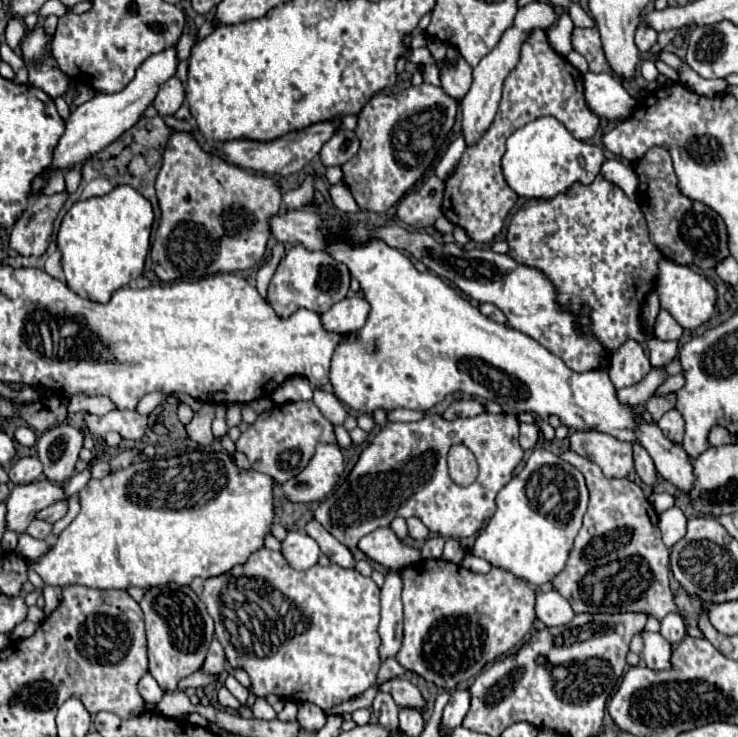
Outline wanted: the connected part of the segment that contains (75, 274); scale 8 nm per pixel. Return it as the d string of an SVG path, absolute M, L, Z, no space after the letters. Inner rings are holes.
M116 185L102 197L74 203L64 215L56 237L66 285L90 301L110 301L118 289L142 273L144 259L150 251L152 223L154 213L150 201L130 185Z

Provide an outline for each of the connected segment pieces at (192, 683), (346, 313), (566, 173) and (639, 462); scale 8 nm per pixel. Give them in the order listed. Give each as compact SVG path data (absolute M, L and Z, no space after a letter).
M198 671L198 673L192 673L190 677L182 679L182 681L178 683L176 691L186 691L186 687L202 687L202 685L208 685L208 683L212 683L212 681L216 681L216 679L218 679L216 675L210 677L210 675L202 673L202 671Z
M360 295L346 297L336 305L332 305L332 309L322 315L322 325L328 331L352 333L364 327L368 313L370 313L370 305L364 297Z
M540 117L516 129L506 143L502 173L510 189L526 199L550 199L564 193L574 181L588 185L600 173L604 163L602 147L570 137L570 131L554 117Z
M634 443L634 465L636 465L636 473L640 475L640 479L648 485L654 485L656 481L656 467L654 467L654 461L652 457L648 455L648 451L640 445L640 443Z

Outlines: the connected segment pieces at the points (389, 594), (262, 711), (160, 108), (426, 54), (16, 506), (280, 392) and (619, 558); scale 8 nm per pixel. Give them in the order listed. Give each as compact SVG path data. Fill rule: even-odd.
M392 569L386 575L386 581L382 585L382 611L380 611L380 661L386 661L388 657L396 657L400 645L402 645L402 579L398 577L398 569Z
M256 697L256 703L252 705L252 713L256 719L266 719L266 721L276 717L276 711L272 709L272 705L264 697Z
M170 77L166 83L160 85L152 105L156 107L158 115L174 115L182 103L184 103L184 85L178 77Z
M428 47L414 49L414 51L412 51L410 61L412 61L414 65L420 65L420 63L436 63L436 59L432 57L432 53L430 53L430 49L428 49Z
M48 479L34 481L28 485L16 485L12 489L12 495L8 497L8 529L22 533L26 531L28 523L34 519L34 515L58 501L68 501L64 495L62 485L56 485Z
M289 377L275 389L270 397L277 405L308 401L312 399L312 385L306 381L306 377Z
M566 451L560 457L578 467L586 477L590 503L582 531L574 541L574 551L566 567L552 581L556 591L570 601L574 613L644 611L658 621L668 613L676 613L678 609L668 585L670 551L660 537L658 513L642 489L628 479L604 477L598 465L578 457L574 451Z

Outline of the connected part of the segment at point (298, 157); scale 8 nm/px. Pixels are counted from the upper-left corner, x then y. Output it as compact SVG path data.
M338 119L316 123L302 131L290 131L284 137L278 137L274 141L246 141L246 139L226 141L218 147L218 155L224 157L228 163L242 169L262 171L268 175L292 175L292 173L298 173L304 165L308 165L320 153L322 145L334 135L336 127L338 127Z

